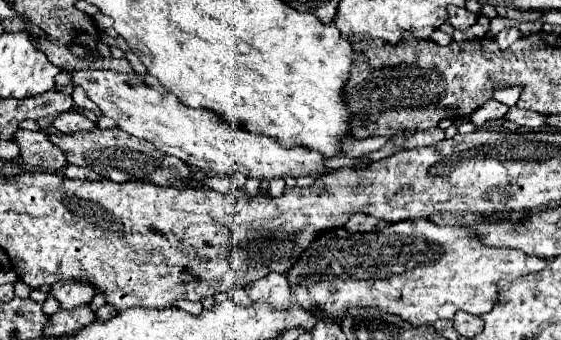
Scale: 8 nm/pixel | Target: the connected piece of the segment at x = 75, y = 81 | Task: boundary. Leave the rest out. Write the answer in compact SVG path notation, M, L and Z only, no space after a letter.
M73 70L71 84L81 86L87 96L99 106L99 110L113 118L117 126L131 136L149 140L165 154L177 156L185 164L207 172L209 176L229 176L243 172L247 178L259 178L271 182L273 178L297 178L323 170L323 156L309 152L307 148L283 148L269 136L251 134L221 124L213 112L203 108L187 108L177 96L165 92L159 80L149 74L119 74L113 70Z

